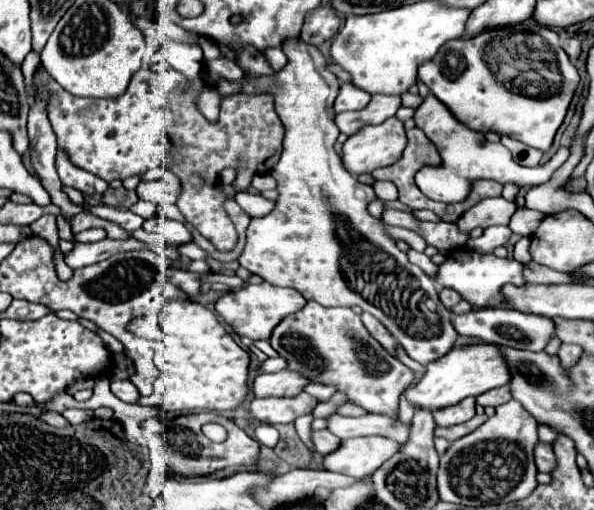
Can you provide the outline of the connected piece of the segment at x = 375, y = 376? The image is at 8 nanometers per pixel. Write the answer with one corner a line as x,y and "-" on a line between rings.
310,300
302,310
288,314
274,328
270,344
286,360
288,370
302,374
310,382
336,386
348,402
394,420
398,420
400,394
416,378
414,370
396,360
368,334
360,316
350,308
324,308

